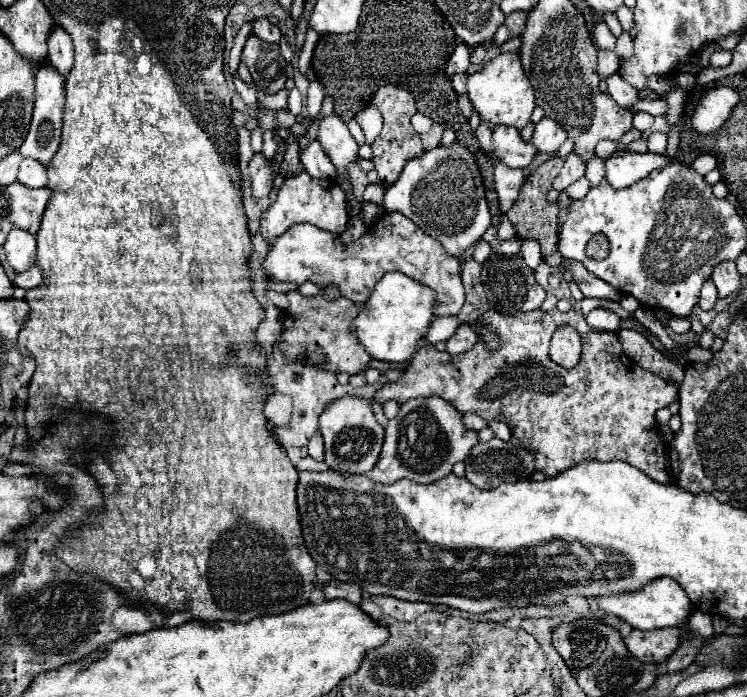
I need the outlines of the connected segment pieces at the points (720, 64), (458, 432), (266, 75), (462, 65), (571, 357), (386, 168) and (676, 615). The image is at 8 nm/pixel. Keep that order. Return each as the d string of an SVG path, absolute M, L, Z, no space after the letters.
M717 50L711 54L711 66L713 68L725 68L731 62L731 52L727 50Z
M433 396L413 398L401 406L393 420L389 420L379 460L365 476L381 484L393 484L403 478L419 484L437 482L451 474L453 464L465 460L477 442L477 432L463 426L461 414L449 402Z
M249 34L243 48L243 62L259 90L275 94L285 88L285 60L279 56L279 44L265 42L255 34Z
M459 42L453 56L447 62L447 76L453 76L457 72L465 72L467 68L469 68L469 46Z
M569 324L559 326L553 334L553 338L551 338L549 356L559 366L565 366L565 368L575 366L579 356L581 356L581 336L579 336L579 332Z
M387 84L387 86L379 86L377 88L377 92L371 98L371 104L375 108L379 108L381 114L383 114L383 130L381 130L381 136L377 136L375 142L371 144L371 148L373 148L371 162L375 164L375 170L377 170L379 178L381 178L381 182L385 186L391 186L397 180L399 172L403 170L403 166L409 160L419 158L425 152L425 148L421 144L421 136L413 130L413 126L409 122L411 116L417 112L417 108L415 108L415 94L409 92L403 86Z
M659 578L649 582L645 588L631 592L631 594L617 594L617 596L609 596L609 598L595 598L593 600L595 606L599 606L601 610L605 610L605 614L617 616L621 620L625 620L627 624L631 624L637 630L659 630L659 628L675 628L679 624L683 624L691 612L693 612L693 604L687 596L687 592L673 580L669 578Z

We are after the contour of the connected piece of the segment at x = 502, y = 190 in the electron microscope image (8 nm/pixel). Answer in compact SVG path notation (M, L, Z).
M499 160L493 164L493 182L495 182L495 192L499 196L501 212L507 212L511 208L511 204L517 200L523 180L525 180L523 170L509 168L509 166L501 164Z

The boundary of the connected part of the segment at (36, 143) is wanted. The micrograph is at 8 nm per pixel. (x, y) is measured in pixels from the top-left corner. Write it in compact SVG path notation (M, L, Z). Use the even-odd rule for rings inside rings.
M41 66L35 76L35 108L33 108L33 118L31 118L27 138L19 148L21 156L35 158L41 164L51 162L51 158L55 156L55 152L59 148L63 106L65 106L65 80L61 80L61 76L57 76L57 72L53 72L51 66Z

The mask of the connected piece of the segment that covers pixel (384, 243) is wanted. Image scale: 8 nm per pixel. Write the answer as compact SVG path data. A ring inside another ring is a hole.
M383 212L369 232L349 246L341 244L337 236L311 224L293 224L269 246L261 268L275 280L295 284L311 280L321 286L337 284L341 294L355 304L365 304L369 300L375 284L385 272L403 272L437 290L437 316L457 316L465 302L459 260L449 256L441 244L437 244L437 240L421 232L421 228L417 228L407 216L395 212Z

